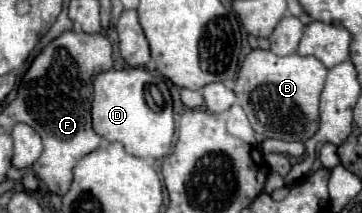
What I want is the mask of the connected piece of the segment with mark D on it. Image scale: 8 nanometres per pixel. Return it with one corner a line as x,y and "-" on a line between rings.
145,68
107,70
93,80
93,130
111,140
121,142
129,154
137,158
163,158
171,152
175,120
173,100
165,82
159,82

